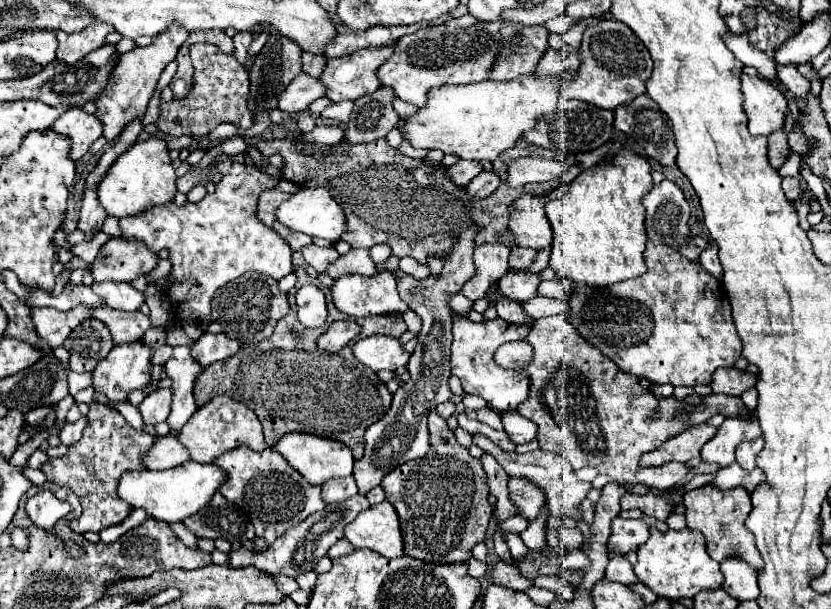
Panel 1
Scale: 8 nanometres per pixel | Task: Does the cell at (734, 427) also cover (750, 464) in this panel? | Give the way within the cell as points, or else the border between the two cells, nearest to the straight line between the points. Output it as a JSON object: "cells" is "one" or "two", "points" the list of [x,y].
{"cells":"two","points":[[735,461],[735,451],[742,442],[762,437]]}

